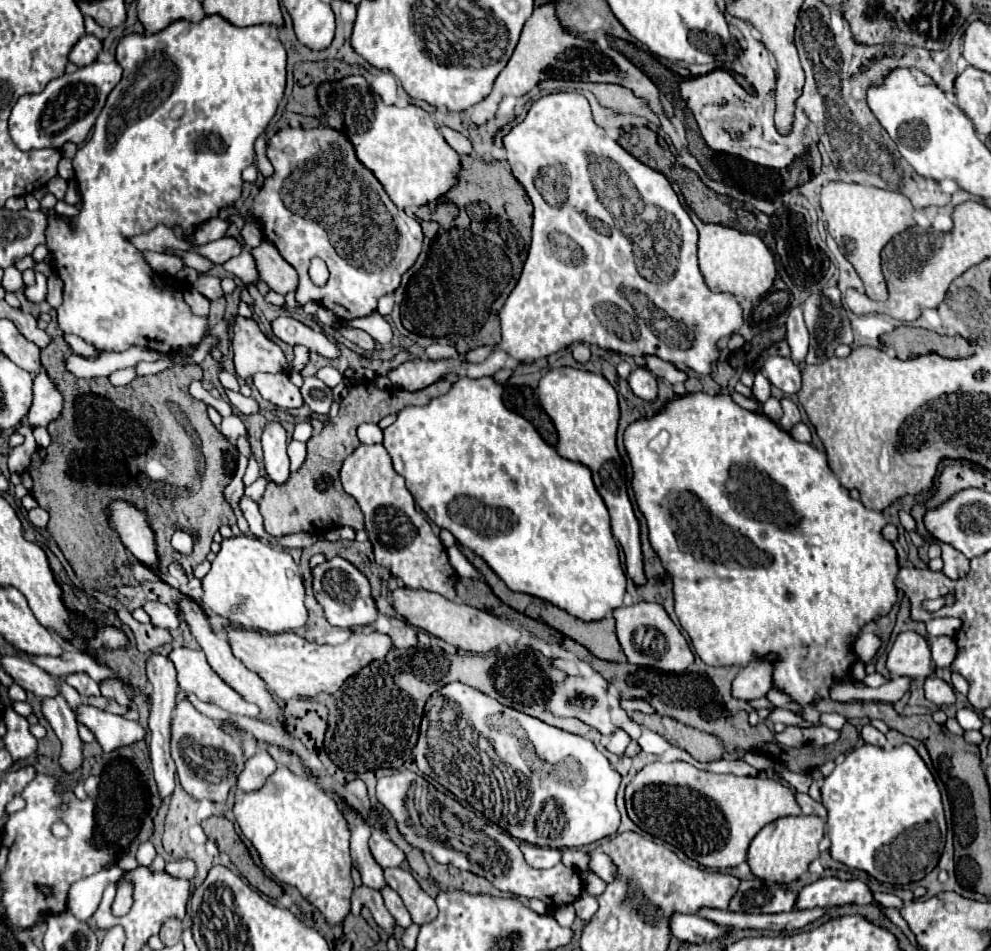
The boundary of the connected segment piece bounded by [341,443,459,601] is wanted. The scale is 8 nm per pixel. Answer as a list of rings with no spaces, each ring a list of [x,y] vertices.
[[[381,443],[359,445],[341,467],[343,489],[353,495],[365,513],[365,529],[373,543],[375,561],[387,567],[395,577],[401,577],[409,589],[425,589],[455,601],[455,583],[459,575],[449,565],[447,551],[441,539],[433,533],[429,521],[415,509],[415,501],[405,485],[405,479],[393,469],[391,457]]]

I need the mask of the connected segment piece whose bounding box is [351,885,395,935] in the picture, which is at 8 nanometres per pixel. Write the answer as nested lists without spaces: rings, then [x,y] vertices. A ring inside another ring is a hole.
[[[361,885],[361,887],[355,887],[353,889],[353,895],[351,895],[351,913],[359,913],[359,903],[369,907],[373,919],[377,921],[377,925],[381,925],[389,935],[393,933],[395,929],[395,921],[391,917],[391,913],[387,911],[385,903],[383,903],[383,897],[377,889],[371,889],[367,885]]]

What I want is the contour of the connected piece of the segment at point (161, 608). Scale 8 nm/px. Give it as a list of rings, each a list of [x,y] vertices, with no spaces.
[[[147,601],[143,605],[143,609],[149,613],[153,625],[161,627],[161,629],[177,629],[179,625],[179,615],[177,611],[173,611],[169,605],[159,603],[159,601]]]

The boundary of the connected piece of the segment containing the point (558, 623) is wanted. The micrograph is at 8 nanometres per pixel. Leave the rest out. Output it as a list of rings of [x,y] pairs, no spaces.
[[[463,547],[463,553],[465,553],[467,559],[479,569],[479,573],[483,575],[483,579],[487,581],[487,585],[493,589],[493,593],[495,593],[503,603],[507,603],[509,607],[513,607],[515,611],[519,611],[519,613],[523,613],[523,615],[535,619],[535,621],[547,623],[549,627],[561,631],[561,633],[567,635],[569,639],[573,639],[573,641],[581,643],[583,647],[587,647],[587,649],[589,649],[595,657],[599,657],[599,659],[605,659],[605,661],[625,661],[625,653],[621,651],[621,645],[619,645],[617,635],[615,635],[615,619],[613,619],[613,617],[607,617],[607,619],[601,619],[601,621],[587,623],[587,621],[581,621],[581,619],[569,615],[567,611],[555,607],[555,605],[551,605],[551,603],[547,603],[547,601],[543,601],[543,599],[529,597],[529,595],[525,595],[525,593],[515,593],[515,591],[511,591],[511,589],[497,577],[497,573],[495,573],[495,571],[493,571],[493,569],[477,555],[477,553],[473,553],[471,549],[465,549],[465,547]]]

